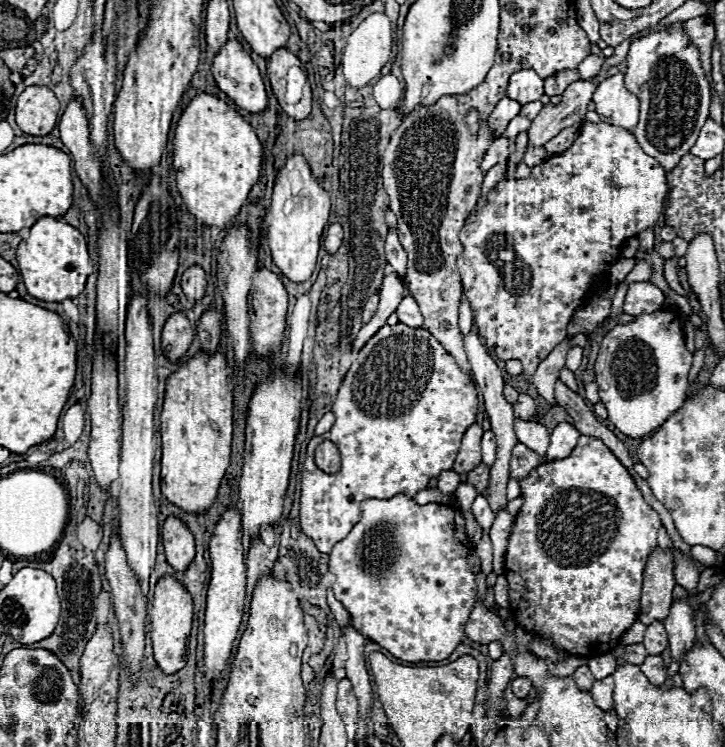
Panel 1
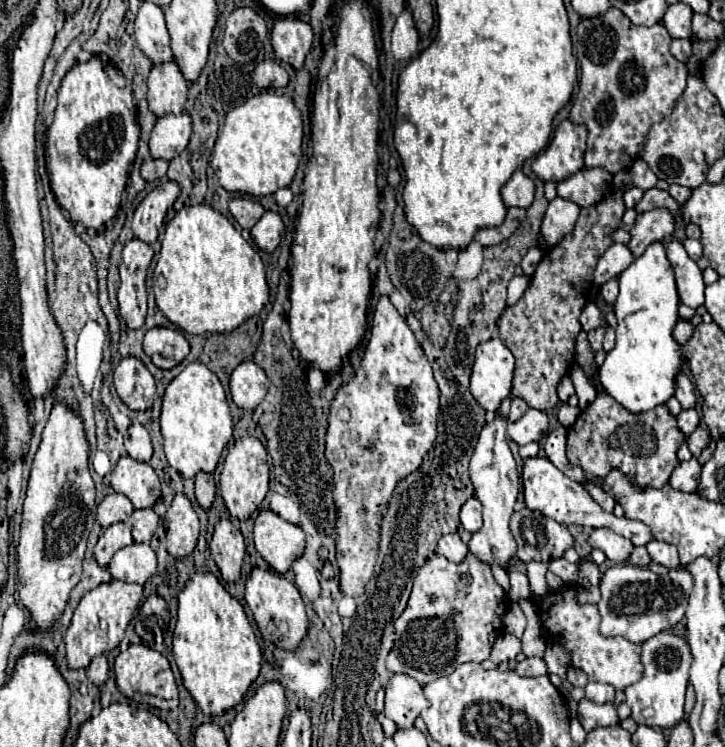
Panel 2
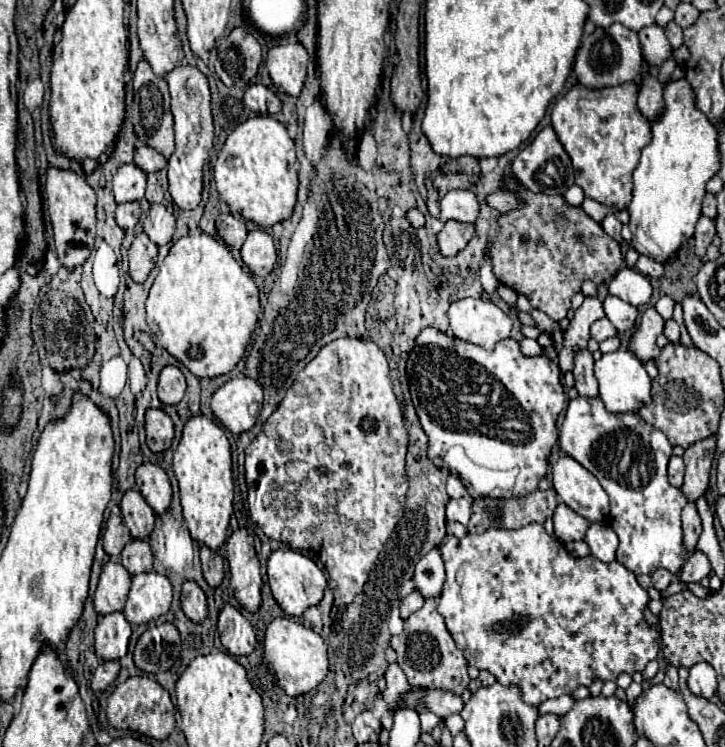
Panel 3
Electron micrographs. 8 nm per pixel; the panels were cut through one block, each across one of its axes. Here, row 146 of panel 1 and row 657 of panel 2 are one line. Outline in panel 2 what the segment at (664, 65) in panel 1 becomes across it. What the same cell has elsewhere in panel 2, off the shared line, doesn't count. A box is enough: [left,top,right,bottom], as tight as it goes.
[624,630,692,728]

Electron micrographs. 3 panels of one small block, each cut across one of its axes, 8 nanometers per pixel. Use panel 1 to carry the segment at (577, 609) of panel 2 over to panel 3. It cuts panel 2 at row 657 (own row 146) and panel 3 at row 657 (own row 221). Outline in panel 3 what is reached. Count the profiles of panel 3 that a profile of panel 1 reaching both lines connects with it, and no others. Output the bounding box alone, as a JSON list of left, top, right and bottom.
[438,524,660,706]

